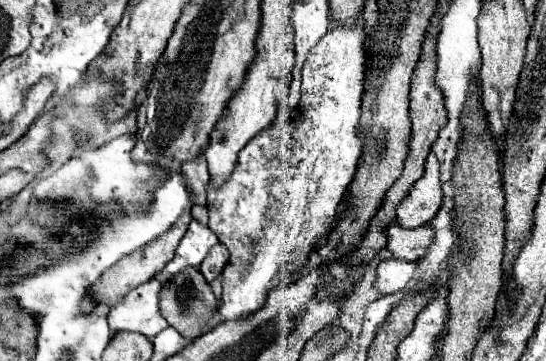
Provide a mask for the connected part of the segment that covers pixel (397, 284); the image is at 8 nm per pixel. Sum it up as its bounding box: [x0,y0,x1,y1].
[376,259,418,295]

